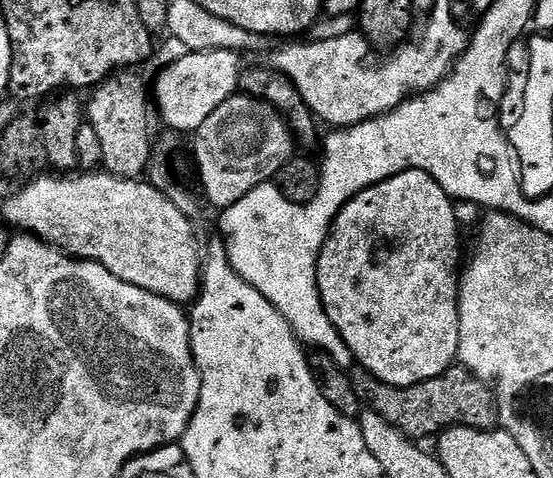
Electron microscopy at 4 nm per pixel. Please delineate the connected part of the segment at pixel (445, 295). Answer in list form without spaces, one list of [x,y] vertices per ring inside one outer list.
[[[407,170],[398,176],[390,176],[358,192],[340,209],[338,216],[332,222],[332,230],[324,242],[322,252],[318,256],[316,283],[320,289],[320,299],[326,316],[332,321],[334,328],[338,328],[342,340],[346,340],[353,359],[378,380],[391,386],[413,386],[422,380],[436,378],[442,372],[449,370],[457,361],[462,262],[460,266],[460,222],[456,219],[456,210],[452,206],[455,206],[453,199],[449,198],[444,189],[424,171]]]

